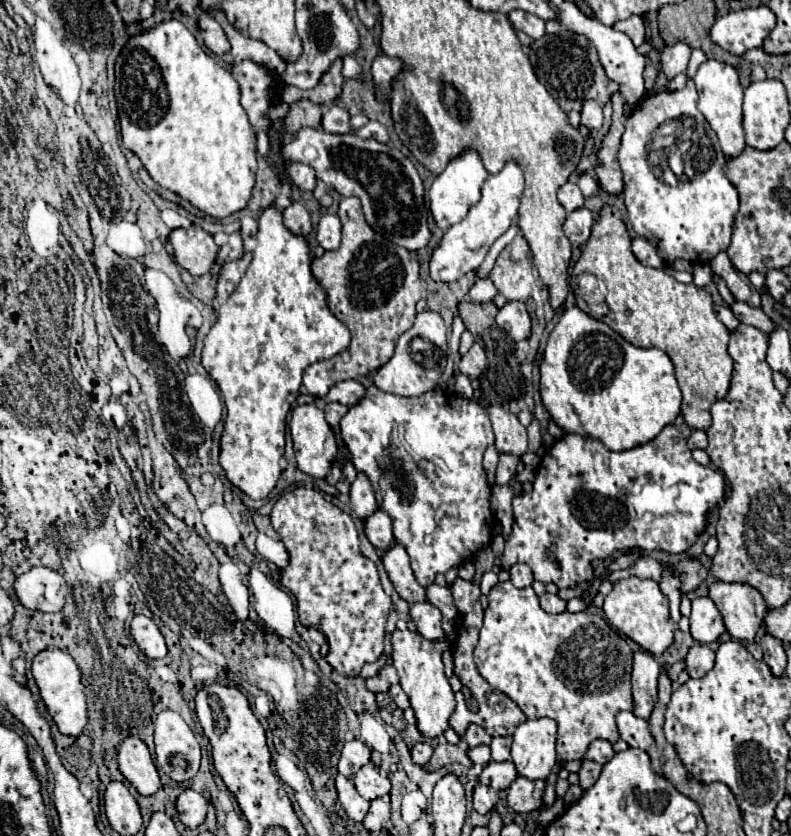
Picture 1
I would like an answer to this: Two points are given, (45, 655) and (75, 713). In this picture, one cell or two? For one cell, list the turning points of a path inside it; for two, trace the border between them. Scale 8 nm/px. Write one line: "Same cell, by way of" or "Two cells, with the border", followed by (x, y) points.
Same cell, by way of (62, 682)

